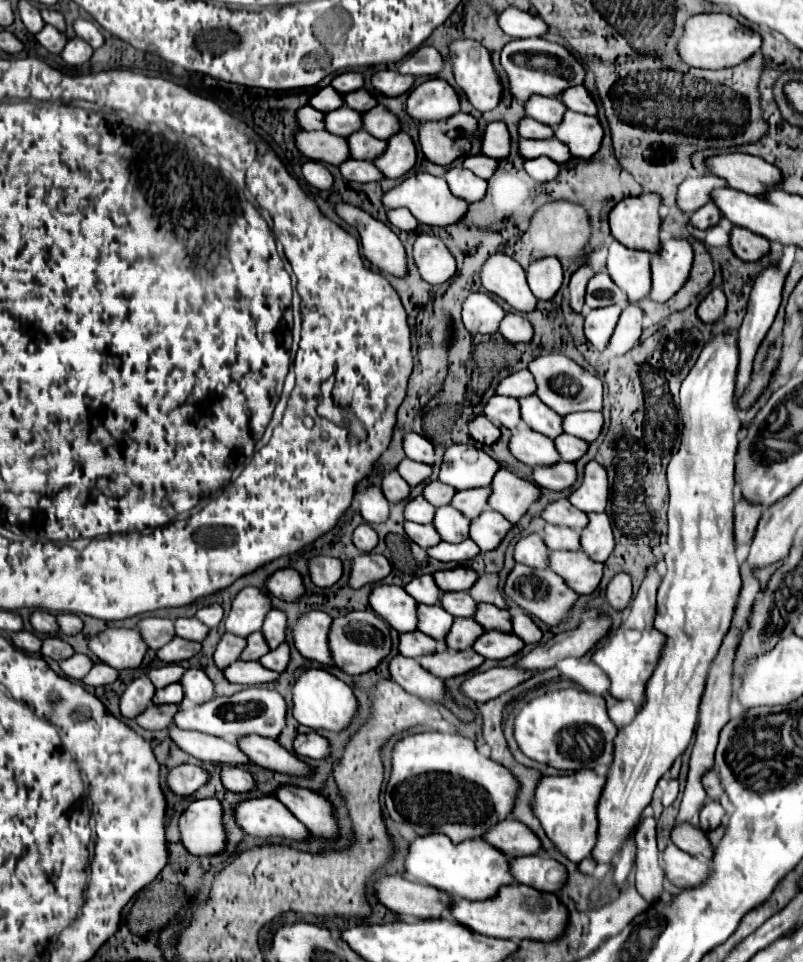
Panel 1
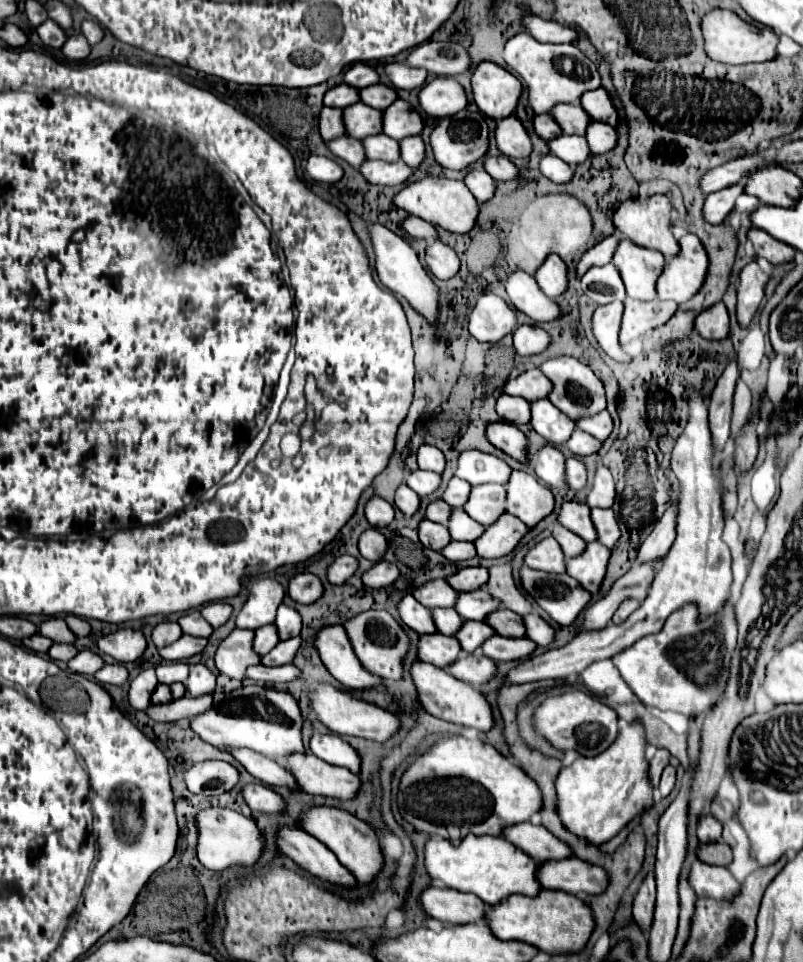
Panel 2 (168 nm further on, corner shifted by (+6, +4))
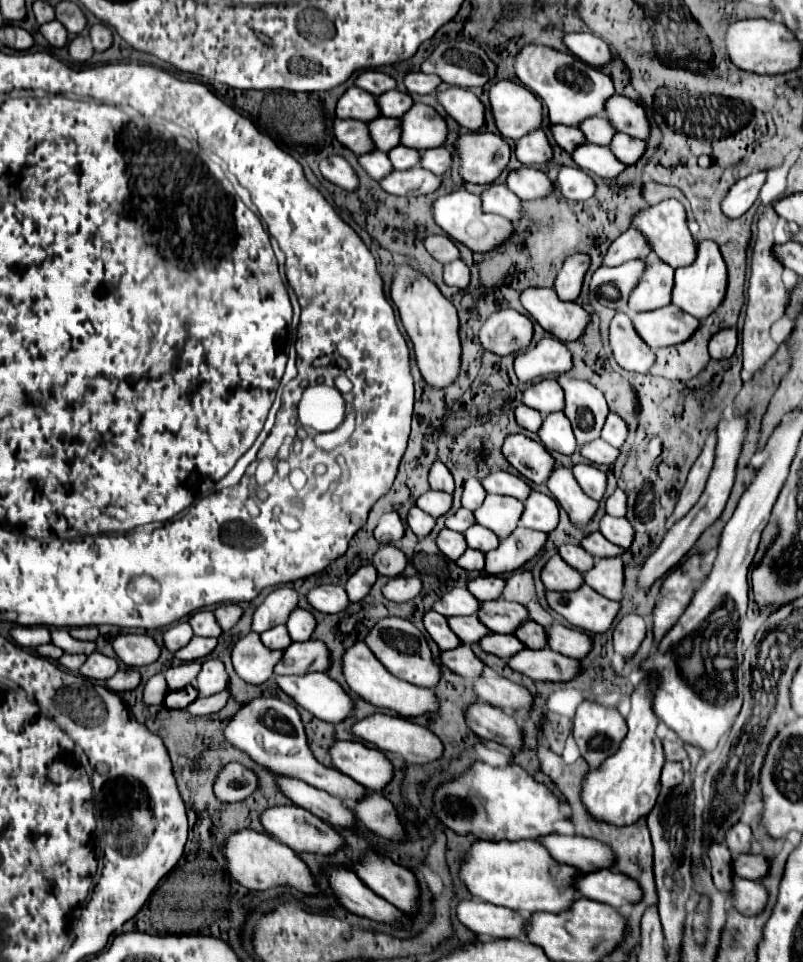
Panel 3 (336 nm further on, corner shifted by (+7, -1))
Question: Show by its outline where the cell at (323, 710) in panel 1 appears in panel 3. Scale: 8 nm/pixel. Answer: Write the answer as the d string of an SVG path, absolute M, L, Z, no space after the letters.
M375 713L375 715L369 715L369 717L353 723L351 735L355 739L359 739L359 741L371 743L379 751L401 755L407 763L429 763L429 761L439 759L441 751L443 751L441 741L429 729L425 729L421 725L415 725L409 719L393 717L393 715L383 715L383 713Z

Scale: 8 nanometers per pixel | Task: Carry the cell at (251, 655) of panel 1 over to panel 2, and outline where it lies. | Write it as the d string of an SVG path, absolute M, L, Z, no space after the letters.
M270 624L270 626L262 626L262 628L256 630L254 648L256 648L258 654L262 654L262 656L268 654L278 642L280 642L280 638L278 638L278 630L276 630L274 624Z

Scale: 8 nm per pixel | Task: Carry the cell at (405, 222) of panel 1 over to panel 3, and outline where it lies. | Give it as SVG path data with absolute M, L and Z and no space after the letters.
M427 235L423 239L423 245L439 263L449 263L459 259L459 251L447 235Z

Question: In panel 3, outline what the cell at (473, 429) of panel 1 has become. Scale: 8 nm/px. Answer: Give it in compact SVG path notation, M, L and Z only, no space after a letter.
M525 435L505 437L503 455L523 477L533 483L543 483L555 465L547 449Z

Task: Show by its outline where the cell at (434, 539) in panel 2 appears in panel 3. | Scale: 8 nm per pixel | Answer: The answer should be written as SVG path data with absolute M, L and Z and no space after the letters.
M441 529L441 533L437 535L435 539L439 551L449 557L451 561L455 561L457 557L461 557L461 553L467 549L467 543L465 543L465 537L457 531L451 531L451 529Z

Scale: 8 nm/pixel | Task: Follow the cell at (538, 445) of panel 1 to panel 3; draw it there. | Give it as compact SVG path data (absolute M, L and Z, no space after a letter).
M561 463L553 467L553 473L551 477L547 477L545 485L553 493L553 497L559 501L559 505L569 513L575 525L585 525L595 515L597 501L593 501L581 491L573 473Z

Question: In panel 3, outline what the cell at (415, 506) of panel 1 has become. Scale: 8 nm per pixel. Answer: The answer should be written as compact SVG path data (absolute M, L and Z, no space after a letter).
M459 509L459 511L455 511L455 513L449 513L449 515L445 515L445 527L449 527L449 529L453 529L453 531L459 531L459 533L463 533L469 525L473 525L475 523L475 519L473 519L473 511L469 511L469 509Z

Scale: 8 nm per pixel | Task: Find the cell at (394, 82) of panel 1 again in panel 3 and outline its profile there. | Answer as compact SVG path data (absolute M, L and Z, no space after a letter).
M411 71L403 77L403 85L407 87L407 91L417 93L417 95L427 95L427 93L435 91L439 83L441 83L441 79L437 75L427 75L421 71Z

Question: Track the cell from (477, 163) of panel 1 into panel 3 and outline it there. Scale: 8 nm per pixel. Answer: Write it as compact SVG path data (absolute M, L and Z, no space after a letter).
M521 167L519 171L511 171L505 179L505 185L523 201L547 197L551 193L551 181L539 169Z

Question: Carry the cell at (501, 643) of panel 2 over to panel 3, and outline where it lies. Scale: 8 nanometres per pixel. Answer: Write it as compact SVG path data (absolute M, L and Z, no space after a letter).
M521 649L509 657L509 667L535 681L567 681L579 671L579 661L551 649Z

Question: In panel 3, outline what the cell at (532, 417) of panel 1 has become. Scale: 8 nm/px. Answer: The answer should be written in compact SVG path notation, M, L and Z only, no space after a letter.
M563 411L561 413L549 413L547 417L543 417L543 423L541 423L541 429L537 435L539 435L541 443L551 451L571 455L577 449L575 435L573 435L569 419L565 417Z

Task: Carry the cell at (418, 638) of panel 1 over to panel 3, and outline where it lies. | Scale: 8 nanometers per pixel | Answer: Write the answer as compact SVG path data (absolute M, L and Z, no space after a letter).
M459 645L459 649L449 649L449 651L441 651L439 661L443 667L447 667L449 671L465 677L465 679L475 679L481 675L483 663L473 655L469 645Z

